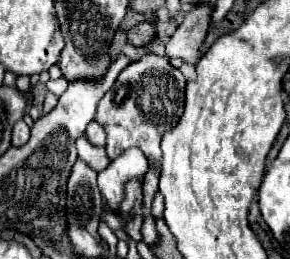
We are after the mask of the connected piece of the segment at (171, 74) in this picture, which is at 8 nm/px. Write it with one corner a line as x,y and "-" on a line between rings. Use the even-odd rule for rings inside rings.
146,54
146,58
130,62
130,66
126,66
126,70
122,70
122,74
118,76
118,82
114,82
114,86
104,94
98,104
96,122
102,124
108,134
106,154
114,160
126,148
138,146
148,158
160,162
160,140
164,132
168,132
180,120
184,110
184,92
186,78
178,68
168,62
166,56
-
120,90
124,90
124,98
116,104
116,94

